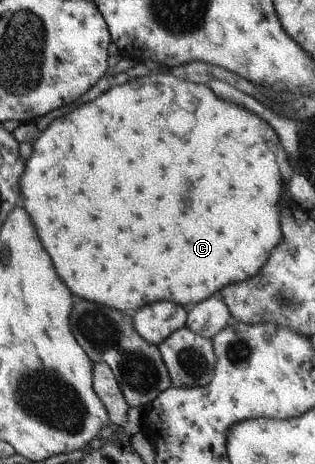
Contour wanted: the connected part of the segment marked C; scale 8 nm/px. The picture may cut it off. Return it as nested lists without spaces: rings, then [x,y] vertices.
[[[164,73],[150,77],[119,78],[96,99],[54,119],[31,146],[32,155],[25,161],[24,171],[20,173],[22,179],[18,181],[22,207],[30,215],[44,251],[52,259],[56,275],[66,283],[70,293],[80,299],[102,303],[116,311],[130,311],[130,314],[156,299],[166,299],[187,309],[217,295],[222,287],[230,283],[246,281],[256,275],[282,238],[278,213],[286,195],[284,185],[288,184],[288,179],[296,170],[290,167],[276,133],[266,121],[244,107],[218,99],[206,84],[186,83]]]

